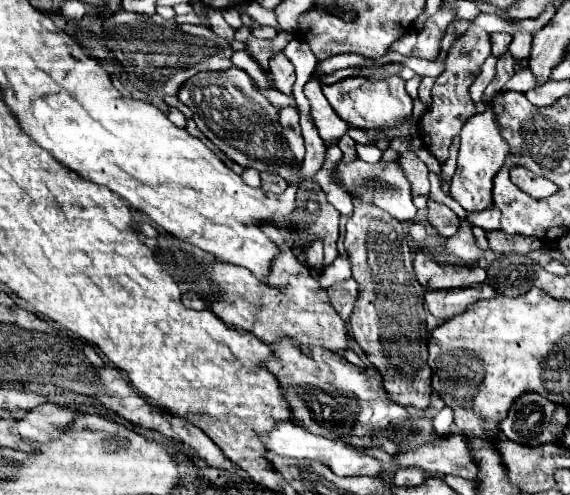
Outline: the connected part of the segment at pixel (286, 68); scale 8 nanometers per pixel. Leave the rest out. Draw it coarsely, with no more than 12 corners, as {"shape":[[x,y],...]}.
{"shape":[[280,52],[270,59],[276,89],[290,95],[294,65]]}

